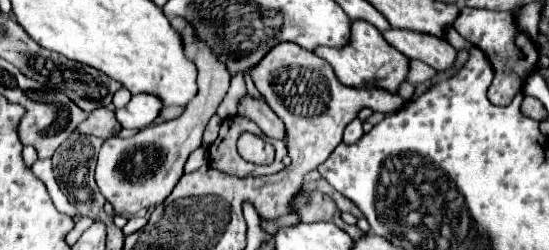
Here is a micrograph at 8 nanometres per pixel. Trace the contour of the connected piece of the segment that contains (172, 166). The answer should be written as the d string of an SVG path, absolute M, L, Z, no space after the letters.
M196 42L196 48L198 54L194 58L194 64L198 68L198 94L186 106L186 112L180 118L166 120L162 124L150 124L130 138L112 136L104 140L100 148L96 184L120 216L132 216L144 208L158 206L166 200L166 196L170 196L180 176L184 174L184 164L188 156L200 146L202 132L208 120L216 114L218 104L228 92L230 74L226 66L216 60L212 50L204 42Z

